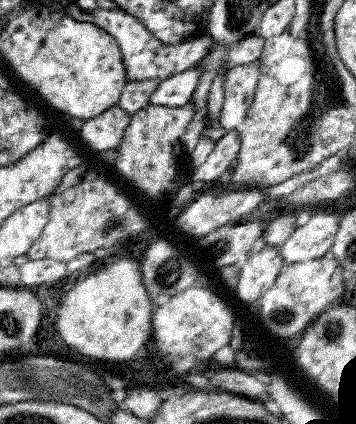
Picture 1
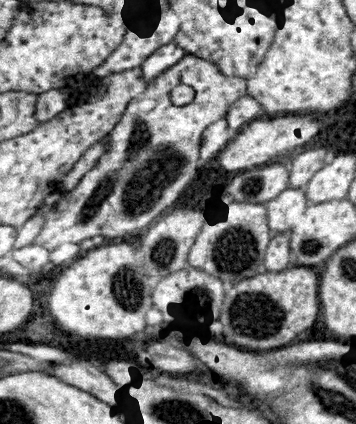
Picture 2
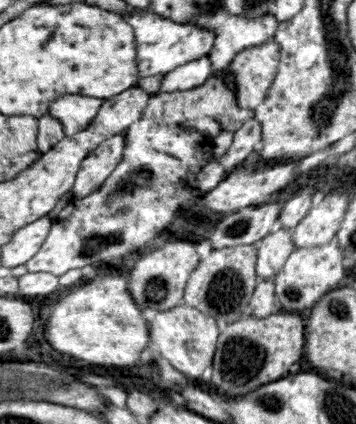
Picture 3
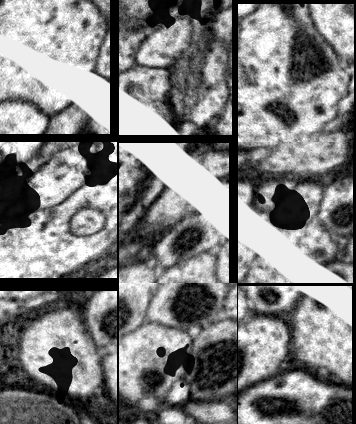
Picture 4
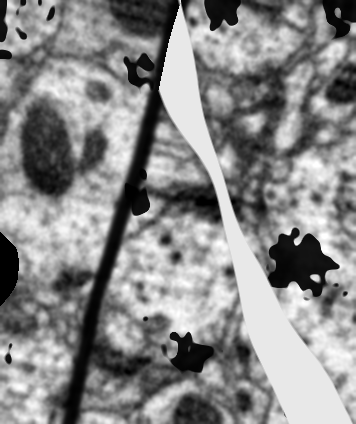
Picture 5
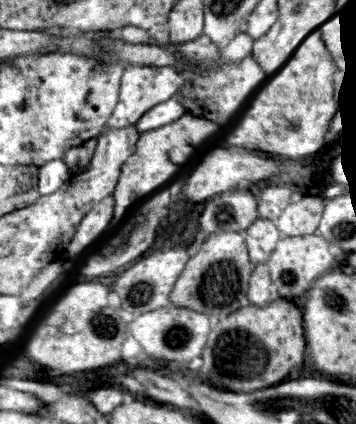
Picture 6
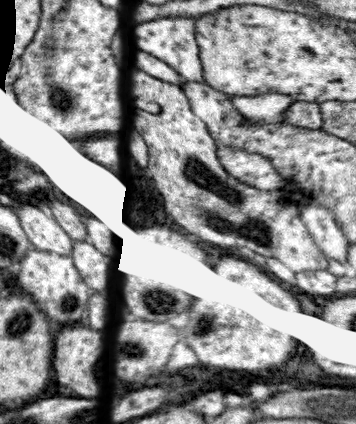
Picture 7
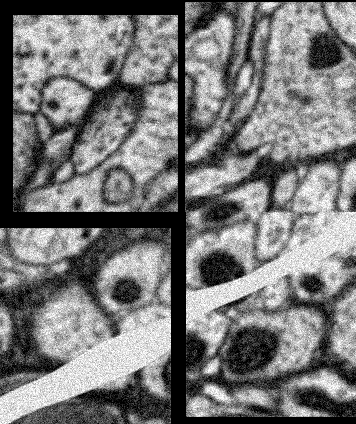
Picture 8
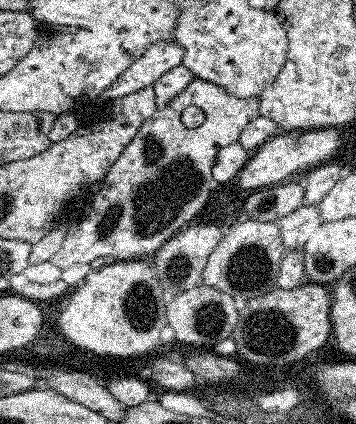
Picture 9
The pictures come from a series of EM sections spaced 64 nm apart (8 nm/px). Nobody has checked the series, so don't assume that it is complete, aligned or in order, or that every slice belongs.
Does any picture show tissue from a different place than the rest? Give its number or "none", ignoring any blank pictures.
5

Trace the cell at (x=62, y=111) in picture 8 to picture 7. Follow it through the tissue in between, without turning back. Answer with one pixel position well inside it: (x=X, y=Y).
(x=262, y=109)

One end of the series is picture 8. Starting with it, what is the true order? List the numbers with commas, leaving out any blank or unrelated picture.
8, 4, 1, 3, 7, 6, 2, 9

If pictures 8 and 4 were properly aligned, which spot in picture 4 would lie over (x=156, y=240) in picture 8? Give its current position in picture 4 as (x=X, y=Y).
(x=136, y=266)

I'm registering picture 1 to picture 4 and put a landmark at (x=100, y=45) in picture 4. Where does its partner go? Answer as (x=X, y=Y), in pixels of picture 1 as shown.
(x=122, y=80)

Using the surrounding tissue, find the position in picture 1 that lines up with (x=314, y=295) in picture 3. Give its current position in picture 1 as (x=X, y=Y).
(x=309, y=312)

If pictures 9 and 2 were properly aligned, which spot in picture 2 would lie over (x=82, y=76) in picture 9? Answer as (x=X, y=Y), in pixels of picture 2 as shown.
(x=71, y=56)

